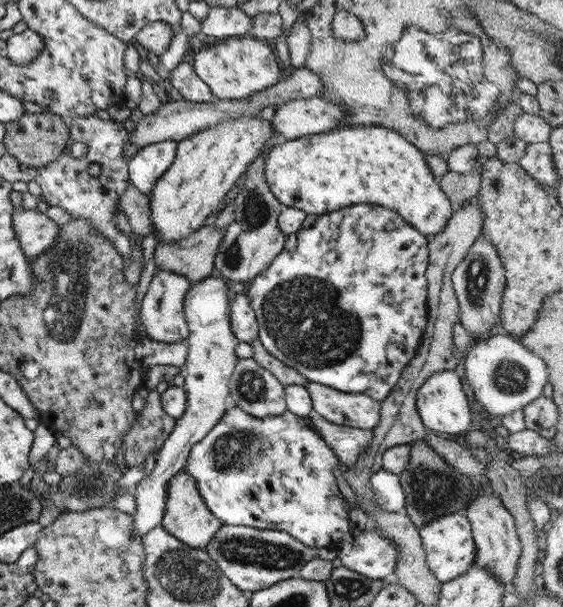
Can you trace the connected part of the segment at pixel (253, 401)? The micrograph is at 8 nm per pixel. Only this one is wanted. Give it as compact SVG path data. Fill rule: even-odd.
M250 357L237 358L228 383L229 404L250 416L278 416L285 411L284 387Z

